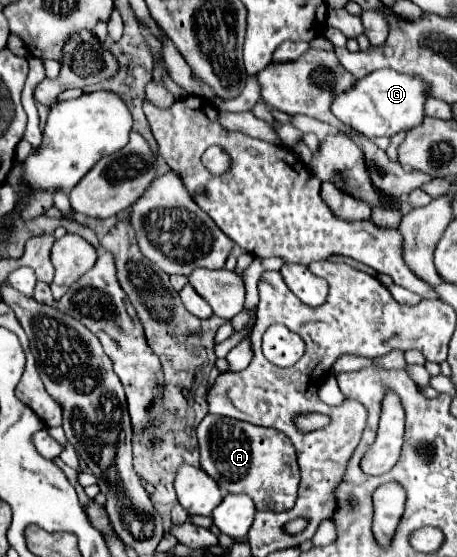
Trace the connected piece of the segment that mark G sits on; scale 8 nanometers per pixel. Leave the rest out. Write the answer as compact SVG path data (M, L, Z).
M376 70L368 78L362 78L354 84L352 90L340 94L334 104L334 116L366 138L376 136L394 136L398 132L408 132L424 120L424 102L428 98L426 82L420 76L398 74L394 70Z

